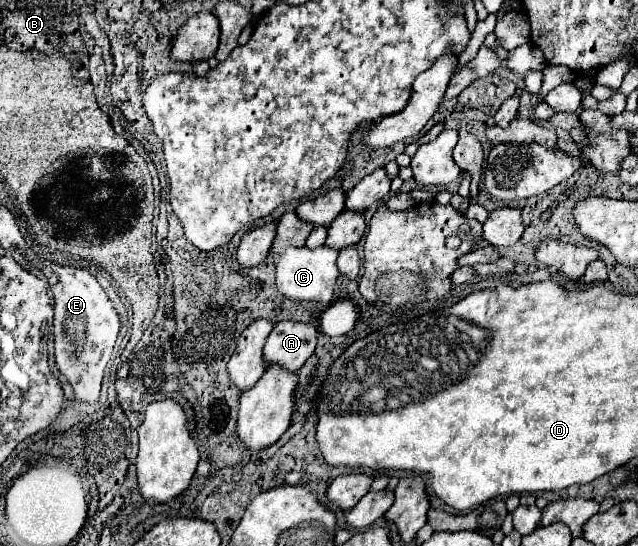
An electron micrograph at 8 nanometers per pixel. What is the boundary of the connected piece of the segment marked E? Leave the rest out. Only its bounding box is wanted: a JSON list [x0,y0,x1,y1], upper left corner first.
[46,263,120,403]

